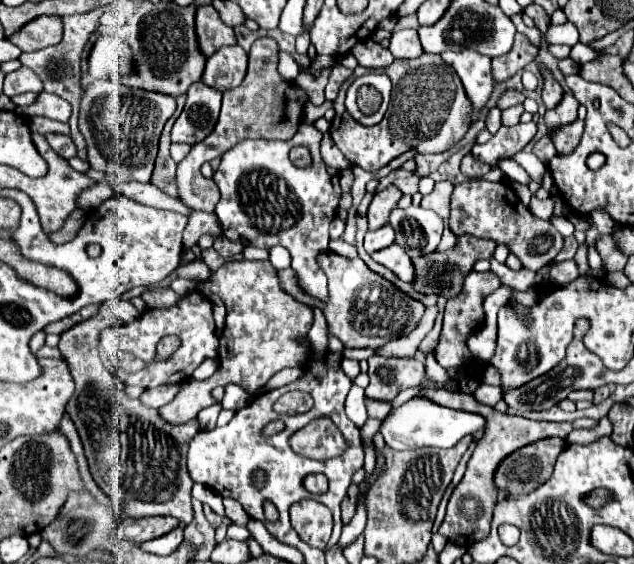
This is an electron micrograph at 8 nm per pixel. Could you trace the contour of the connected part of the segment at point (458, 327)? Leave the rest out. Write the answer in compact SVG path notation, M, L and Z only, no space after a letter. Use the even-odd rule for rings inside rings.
M472 271L466 281L464 281L464 287L460 291L460 295L452 297L446 301L446 309L444 309L444 319L442 319L442 333L440 333L440 341L436 345L436 351L434 351L434 357L436 361L444 367L444 369L450 369L450 367L456 367L456 369L464 369L468 363L472 363L472 353L468 351L466 347L466 337L476 333L482 325L484 325L484 309L482 309L482 301L494 291L500 287L500 281L498 277L488 271L488 273L476 273Z

